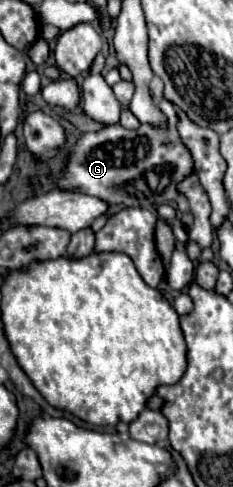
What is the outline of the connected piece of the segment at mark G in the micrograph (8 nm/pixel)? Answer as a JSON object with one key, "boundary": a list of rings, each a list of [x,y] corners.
{"boundary":[[[162,100],[160,110],[168,116],[168,128],[152,128],[142,124],[138,130],[126,130],[120,124],[104,126],[98,132],[86,132],[78,138],[68,156],[64,170],[54,174],[60,190],[96,196],[110,206],[140,206],[154,208],[166,202],[176,204],[182,214],[190,212],[188,200],[178,194],[176,184],[194,170],[192,156],[180,142],[176,132],[176,108],[172,102]]]}

